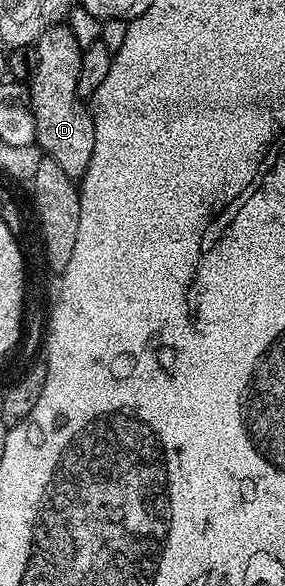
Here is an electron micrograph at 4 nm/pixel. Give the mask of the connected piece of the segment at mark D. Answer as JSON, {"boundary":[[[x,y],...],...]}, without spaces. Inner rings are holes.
{"boundary":[[[63,23],[52,25],[41,34],[34,47],[38,54],[38,70],[34,70],[34,78],[30,81],[32,94],[32,113],[36,123],[36,144],[44,151],[43,155],[52,160],[66,174],[73,178],[83,177],[94,150],[94,122],[89,105],[79,94],[78,78],[82,44],[76,41],[71,27]]]}

